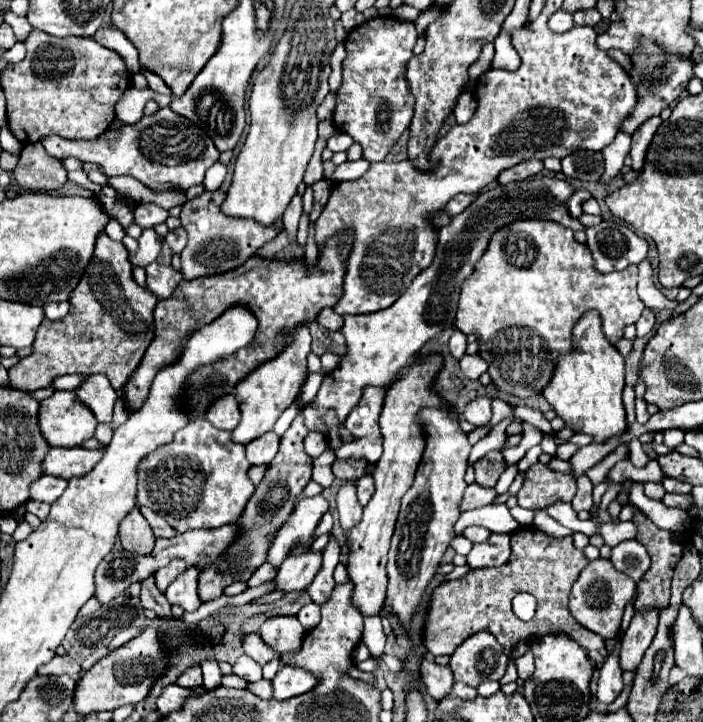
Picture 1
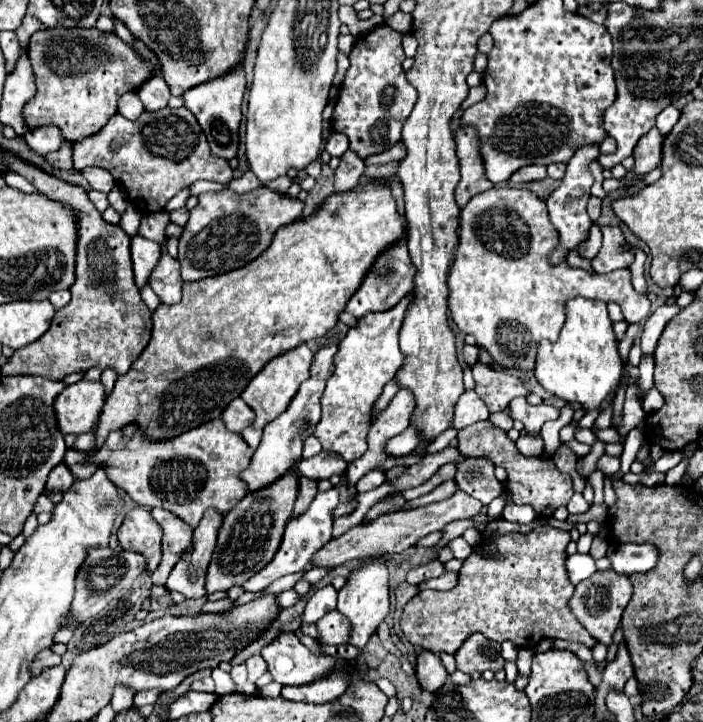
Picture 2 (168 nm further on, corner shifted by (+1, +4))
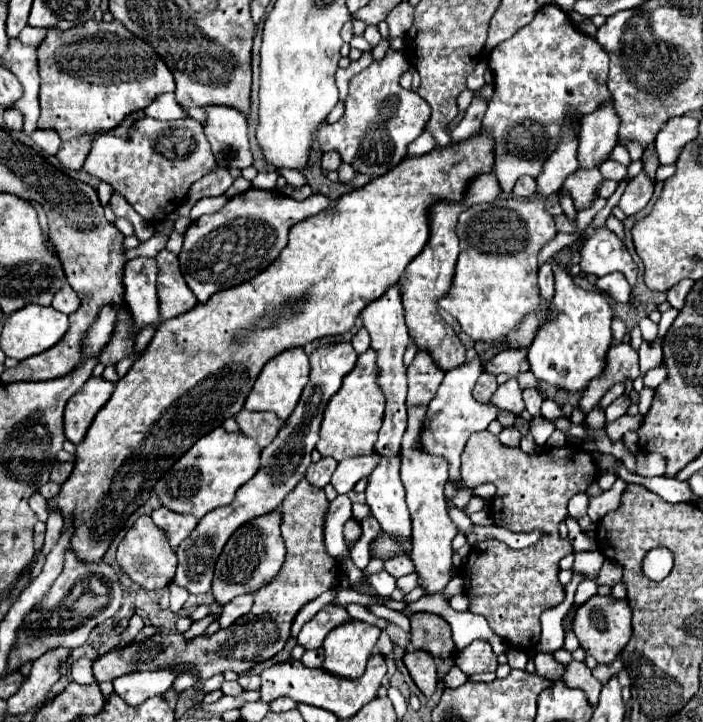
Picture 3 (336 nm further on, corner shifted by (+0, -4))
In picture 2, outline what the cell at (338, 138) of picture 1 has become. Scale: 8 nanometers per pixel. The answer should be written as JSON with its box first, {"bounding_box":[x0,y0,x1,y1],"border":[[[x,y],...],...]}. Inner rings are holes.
{"bounding_box":[324,133,348,157],"border":[[[332,133],[324,147],[332,157],[342,157],[344,151],[348,151],[348,139],[342,133]]]}

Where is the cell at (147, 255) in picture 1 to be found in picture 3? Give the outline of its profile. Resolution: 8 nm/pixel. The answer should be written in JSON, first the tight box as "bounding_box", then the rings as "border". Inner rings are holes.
{"bounding_box":[125,257,159,329],"border":[[[135,257],[125,265],[125,305],[133,315],[137,329],[145,325],[159,325],[159,305],[155,293],[159,267],[155,259]]]}

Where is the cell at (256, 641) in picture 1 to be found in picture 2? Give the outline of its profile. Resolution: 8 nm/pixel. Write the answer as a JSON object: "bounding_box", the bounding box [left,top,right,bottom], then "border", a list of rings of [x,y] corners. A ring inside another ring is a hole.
{"bounding_box":[246,655,266,681],"border":[[[254,655],[246,661],[246,667],[248,667],[248,679],[250,681],[256,681],[262,673],[266,673],[266,663],[260,655]]]}

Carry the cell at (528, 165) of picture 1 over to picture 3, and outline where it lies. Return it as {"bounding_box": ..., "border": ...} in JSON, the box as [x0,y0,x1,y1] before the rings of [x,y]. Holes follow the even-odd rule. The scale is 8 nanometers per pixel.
{"bounding_box":[513,177,537,197],"border":[[[531,177],[519,179],[519,183],[515,183],[513,187],[515,197],[533,197],[535,193],[537,193],[537,179],[531,179]]]}

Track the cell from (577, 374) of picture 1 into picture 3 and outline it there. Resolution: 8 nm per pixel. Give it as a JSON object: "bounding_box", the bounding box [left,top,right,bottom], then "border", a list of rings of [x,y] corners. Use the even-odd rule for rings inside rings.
{"bounding_box":[529,267,613,395],"border":[[[555,267],[555,295],[553,295],[555,323],[545,323],[531,343],[529,363],[531,373],[557,389],[571,395],[587,389],[587,385],[605,371],[607,351],[611,347],[613,311],[607,301],[593,291],[583,291],[571,281],[567,269]]]}

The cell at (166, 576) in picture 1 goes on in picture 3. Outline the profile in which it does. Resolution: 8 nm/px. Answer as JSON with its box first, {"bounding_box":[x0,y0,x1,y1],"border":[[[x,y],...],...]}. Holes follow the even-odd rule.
{"bounding_box":[151,507,197,551],"border":[[[165,507],[155,509],[151,513],[151,519],[153,519],[153,523],[159,529],[165,531],[167,541],[171,543],[173,551],[181,545],[181,541],[185,541],[191,535],[191,531],[197,525],[197,519],[195,517],[191,517],[191,515],[179,515],[179,513],[173,513],[173,511],[165,509]]]}

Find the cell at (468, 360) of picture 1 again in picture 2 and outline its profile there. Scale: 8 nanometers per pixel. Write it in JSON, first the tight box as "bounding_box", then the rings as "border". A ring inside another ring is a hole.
{"bounding_box":[472,363,530,411],"border":[[[476,363],[472,367],[474,373],[474,381],[476,387],[474,391],[486,401],[488,411],[504,411],[508,407],[508,403],[518,397],[518,395],[530,395],[530,391],[524,387],[522,379],[506,373],[506,371],[494,371],[490,367],[486,367],[484,363]]]}

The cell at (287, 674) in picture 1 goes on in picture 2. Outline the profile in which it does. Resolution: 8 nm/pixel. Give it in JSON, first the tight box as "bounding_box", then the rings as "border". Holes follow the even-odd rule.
{"bounding_box":[282,679,346,703],"border":[[[322,679],[322,683],[310,683],[310,687],[284,687],[282,697],[290,701],[306,701],[306,703],[330,703],[346,691],[346,679]]]}

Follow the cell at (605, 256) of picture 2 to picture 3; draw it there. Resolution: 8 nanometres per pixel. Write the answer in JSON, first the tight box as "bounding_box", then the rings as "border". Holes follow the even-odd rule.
{"bounding_box":[595,273,631,303],"border":[[[611,273],[611,275],[605,275],[601,279],[597,279],[595,283],[599,289],[607,291],[617,303],[627,303],[629,295],[631,295],[631,287],[625,279],[623,273]]]}

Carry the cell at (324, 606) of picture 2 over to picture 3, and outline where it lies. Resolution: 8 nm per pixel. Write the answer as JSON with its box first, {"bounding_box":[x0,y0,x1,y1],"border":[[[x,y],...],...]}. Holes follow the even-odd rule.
{"bounding_box":[297,603,349,649],"border":[[[329,603],[329,605],[325,605],[313,619],[309,619],[309,621],[303,625],[301,633],[297,635],[297,641],[299,641],[299,645],[303,645],[305,649],[319,649],[321,643],[323,643],[323,639],[327,637],[327,633],[329,633],[333,627],[341,625],[343,621],[347,621],[347,619],[349,619],[349,613],[347,613],[341,605]]]}

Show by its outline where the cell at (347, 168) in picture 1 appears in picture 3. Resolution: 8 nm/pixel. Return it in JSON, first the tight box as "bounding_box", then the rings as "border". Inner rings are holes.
{"bounding_box":[407,133,435,157],"border":[[[423,133],[421,137],[417,137],[413,143],[407,145],[407,157],[421,157],[429,151],[435,149],[435,141],[429,133]]]}

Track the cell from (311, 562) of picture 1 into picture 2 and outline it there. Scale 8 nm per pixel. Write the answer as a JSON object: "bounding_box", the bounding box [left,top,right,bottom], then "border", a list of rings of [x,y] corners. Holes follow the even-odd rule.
{"bounding_box":[310,491,482,567],"border":[[[456,491],[450,499],[440,501],[440,503],[432,503],[426,507],[418,507],[418,509],[410,509],[410,511],[396,511],[392,515],[382,515],[370,523],[362,523],[350,531],[346,531],[344,535],[332,539],[330,543],[326,543],[326,547],[322,547],[322,551],[318,551],[314,555],[314,559],[310,559],[310,563],[314,567],[336,567],[348,559],[368,559],[368,557],[376,557],[376,555],[396,555],[406,551],[408,547],[416,545],[418,539],[426,537],[432,531],[442,531],[444,525],[448,525],[450,521],[456,519],[468,519],[478,515],[482,509],[482,503],[474,497],[470,497],[464,491]]]}

